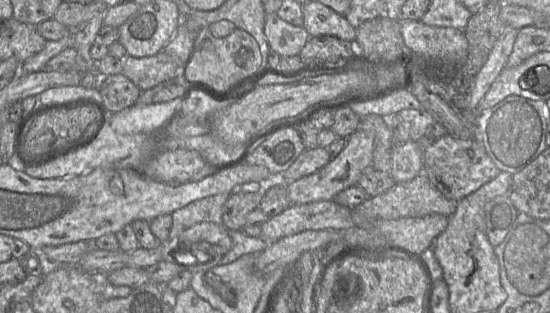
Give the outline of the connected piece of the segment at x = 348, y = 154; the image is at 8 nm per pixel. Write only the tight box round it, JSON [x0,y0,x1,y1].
[288,131,374,204]

